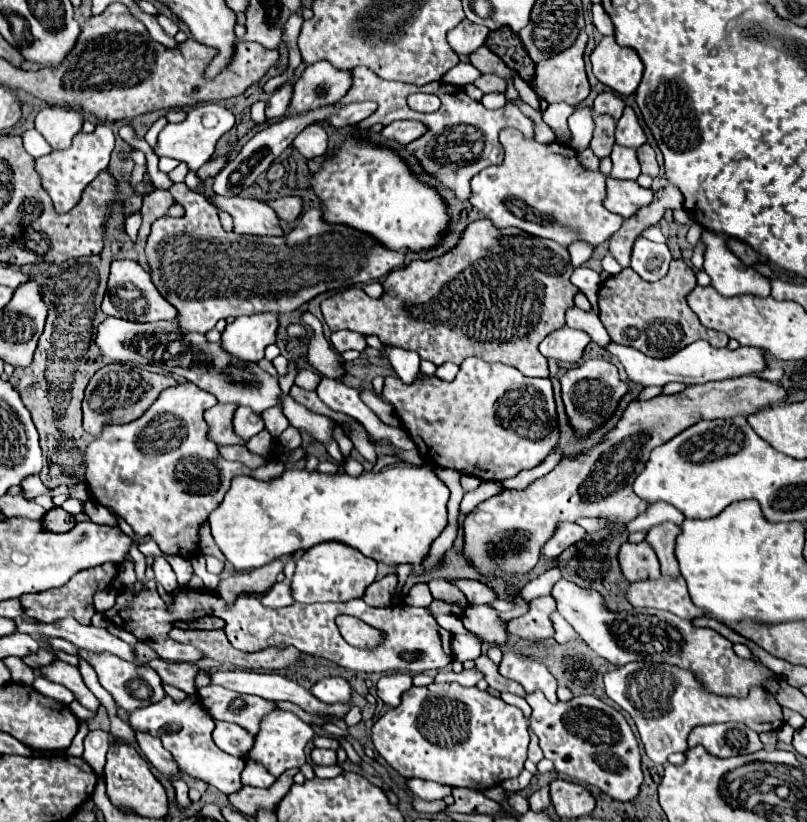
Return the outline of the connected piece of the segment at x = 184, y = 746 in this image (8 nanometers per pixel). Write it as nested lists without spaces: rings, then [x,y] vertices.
[[[164,696],[162,702],[154,702],[150,706],[134,710],[130,714],[130,726],[160,738],[162,746],[172,754],[172,758],[176,760],[176,764],[180,766],[180,770],[184,774],[218,788],[226,796],[230,796],[242,788],[240,772],[244,768],[244,760],[222,752],[214,744],[214,740],[212,740],[214,718],[202,708],[200,702],[190,700],[190,698],[176,702],[170,696]]]

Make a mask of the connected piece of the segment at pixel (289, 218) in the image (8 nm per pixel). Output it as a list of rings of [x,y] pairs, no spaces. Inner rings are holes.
[[[286,196],[280,200],[272,200],[270,206],[278,214],[278,218],[282,218],[286,222],[294,222],[302,212],[302,200],[298,196]]]

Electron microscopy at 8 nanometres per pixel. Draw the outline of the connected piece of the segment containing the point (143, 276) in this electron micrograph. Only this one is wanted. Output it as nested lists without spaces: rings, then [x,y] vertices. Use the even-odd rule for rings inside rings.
[[[116,260],[116,262],[112,262],[108,292],[106,292],[104,302],[102,302],[102,312],[106,316],[114,316],[114,318],[130,320],[130,322],[158,322],[158,320],[174,320],[176,318],[176,308],[166,298],[162,298],[162,294],[154,286],[150,274],[134,260]]]

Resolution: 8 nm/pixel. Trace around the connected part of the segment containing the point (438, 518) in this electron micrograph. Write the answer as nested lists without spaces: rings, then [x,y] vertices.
[[[392,466],[392,468],[386,468],[386,470],[382,470],[382,472],[372,472],[372,470],[368,472],[368,470],[364,470],[360,476],[348,476],[348,474],[342,472],[342,470],[338,470],[336,474],[318,474],[318,472],[308,472],[306,468],[288,468],[286,474],[274,478],[274,480],[270,480],[270,482],[260,482],[260,480],[256,480],[256,478],[250,478],[250,476],[238,476],[238,478],[234,478],[230,490],[228,490],[226,496],[224,496],[224,502],[222,502],[216,510],[210,512],[208,522],[210,522],[210,528],[212,528],[212,536],[214,536],[216,546],[222,550],[222,554],[226,556],[226,560],[234,564],[234,568],[236,568],[238,572],[248,572],[248,570],[260,568],[260,566],[264,566],[264,564],[270,564],[272,560],[278,560],[278,558],[282,558],[282,556],[290,556],[290,554],[296,554],[296,552],[300,552],[300,550],[306,552],[306,550],[310,550],[312,546],[316,546],[316,544],[320,544],[320,542],[334,542],[334,540],[336,540],[336,542],[342,542],[342,544],[346,544],[346,546],[350,546],[350,548],[362,552],[364,556],[368,556],[368,558],[372,558],[372,560],[376,560],[376,562],[386,564],[386,566],[392,568],[392,570],[396,570],[400,564],[410,564],[410,566],[412,566],[412,574],[414,574],[414,576],[422,576],[422,574],[440,570],[440,568],[442,568],[442,562],[444,562],[444,560],[438,560],[436,564],[432,564],[432,566],[428,566],[428,568],[424,566],[424,562],[426,562],[426,558],[428,558],[428,554],[430,554],[432,542],[434,542],[434,540],[440,536],[440,532],[446,528],[446,502],[448,502],[448,496],[450,496],[448,488],[444,486],[442,480],[436,478],[436,474],[434,474],[434,470],[432,470],[430,466],[422,466],[422,468],[414,468],[414,466]]]

